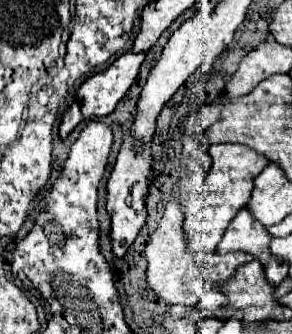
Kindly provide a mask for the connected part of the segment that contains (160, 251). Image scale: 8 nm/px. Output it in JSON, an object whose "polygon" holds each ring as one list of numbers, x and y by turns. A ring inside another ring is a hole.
{"polygon":[[172,197,166,203,164,215,146,245,146,259,150,267,150,287,170,305,180,303,180,305,198,305,200,309,216,312,224,308,227,304,225,295,211,295,212,289,218,289,226,279,232,279,236,275,236,269,242,263,252,261,252,255,246,255,242,251,230,251,226,255,218,255,216,251,212,253,194,253,186,251,186,239,182,231,182,203,178,197]]}

